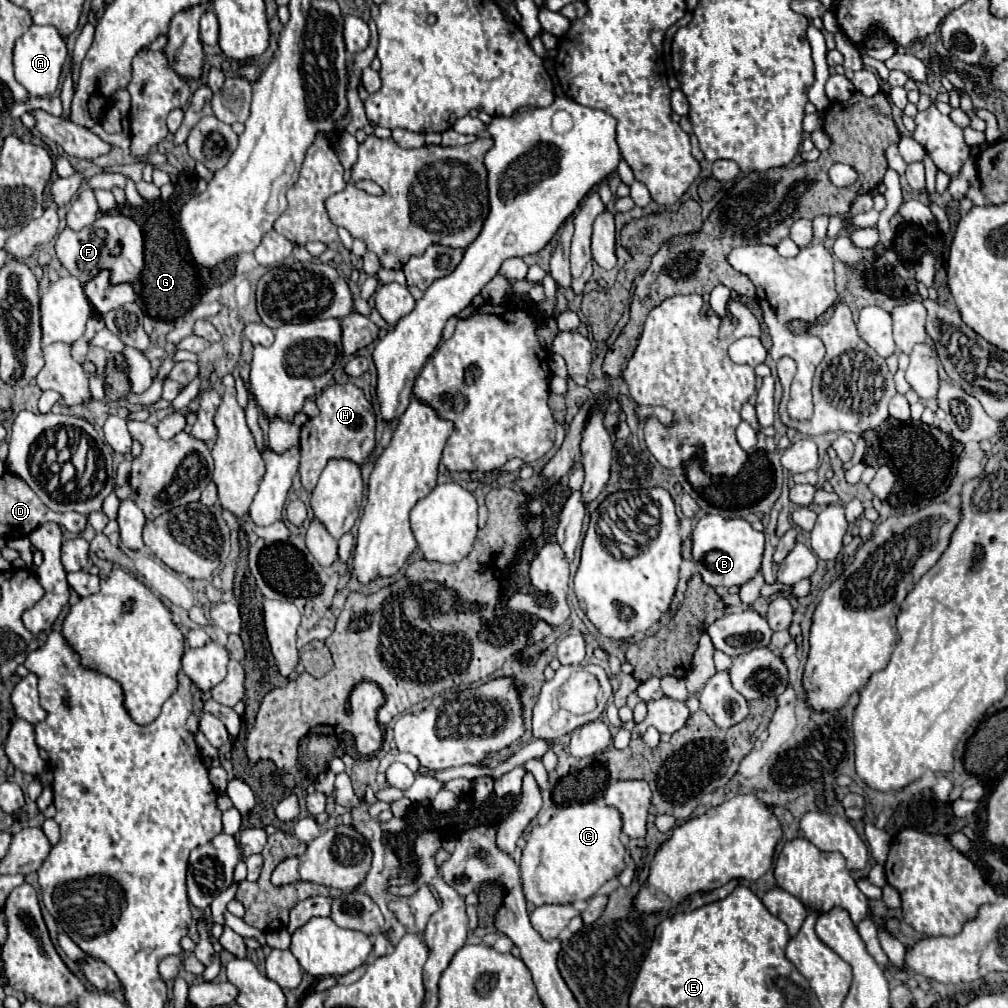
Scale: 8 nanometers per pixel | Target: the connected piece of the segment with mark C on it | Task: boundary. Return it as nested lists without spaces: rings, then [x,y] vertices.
[[[593,798],[587,802],[577,802],[561,806],[561,810],[551,816],[543,826],[535,826],[527,834],[527,846],[521,856],[521,884],[527,902],[533,906],[543,904],[571,904],[577,900],[589,900],[607,880],[619,876],[625,868],[625,846],[621,842],[621,812],[603,802],[603,798]]]

